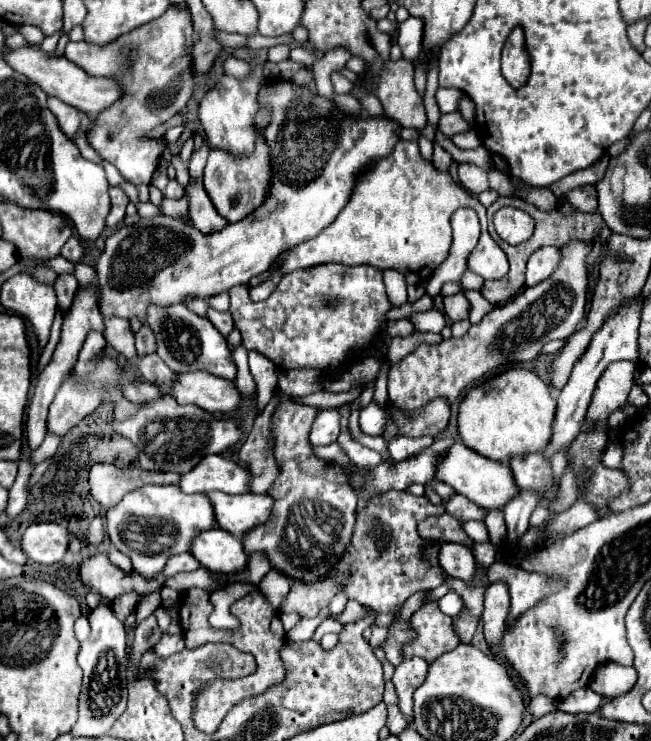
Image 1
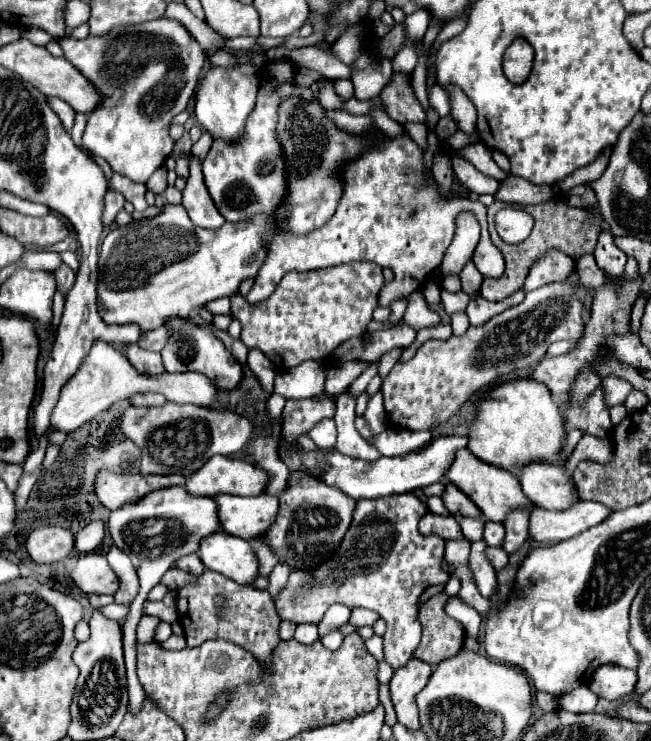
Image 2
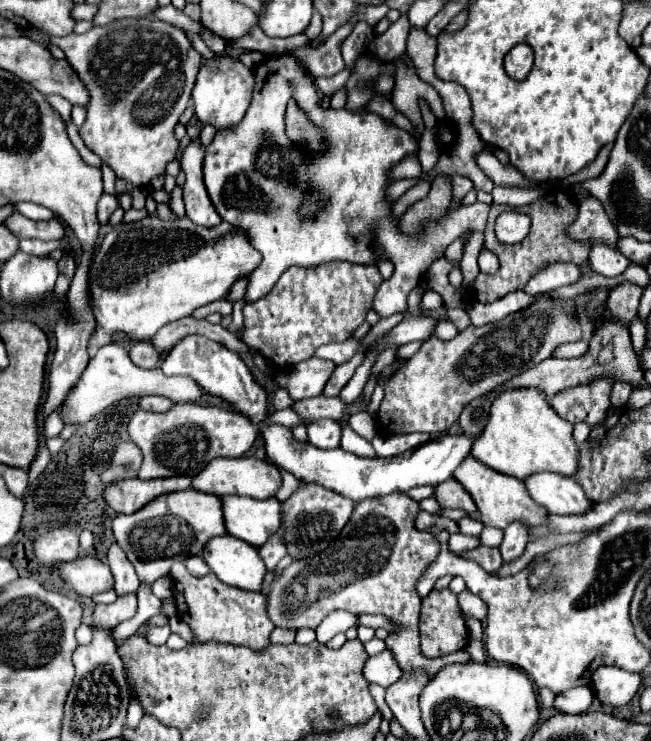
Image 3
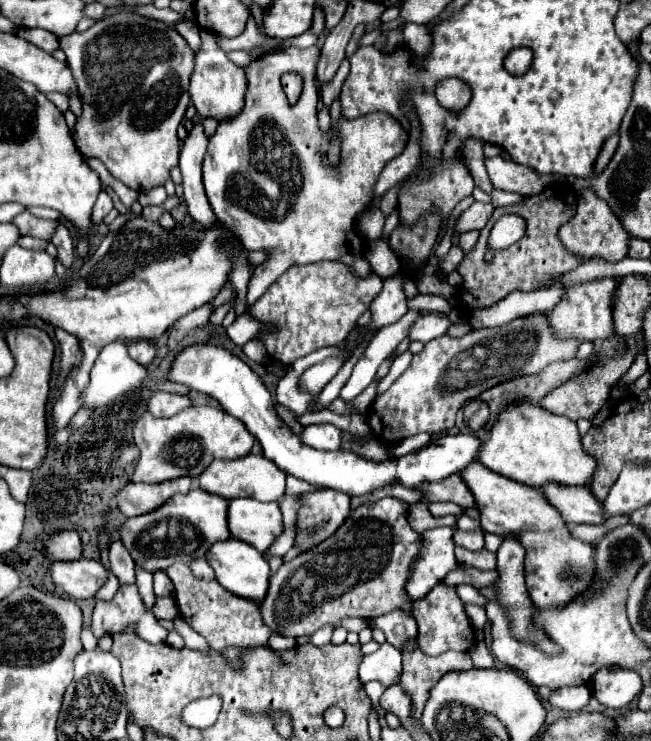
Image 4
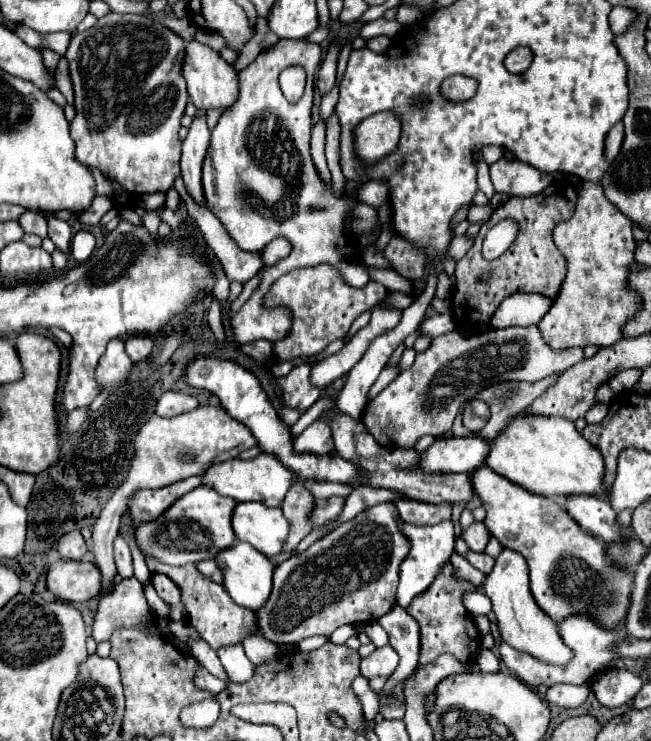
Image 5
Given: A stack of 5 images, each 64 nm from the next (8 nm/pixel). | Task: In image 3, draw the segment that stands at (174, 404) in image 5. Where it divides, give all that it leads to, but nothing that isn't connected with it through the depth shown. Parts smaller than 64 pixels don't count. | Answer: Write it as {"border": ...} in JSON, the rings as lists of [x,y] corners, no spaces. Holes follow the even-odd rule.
{"border":[[[144,396],[140,400],[140,408],[142,410],[150,410],[150,412],[168,412],[176,402],[168,400],[164,396]]]}

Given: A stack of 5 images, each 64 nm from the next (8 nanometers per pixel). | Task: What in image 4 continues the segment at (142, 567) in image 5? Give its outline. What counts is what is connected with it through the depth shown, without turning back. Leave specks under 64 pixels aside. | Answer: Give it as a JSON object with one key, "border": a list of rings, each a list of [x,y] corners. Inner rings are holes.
{"border":[[[136,564],[136,584],[138,584],[138,590],[140,590],[140,596],[144,600],[144,604],[148,608],[152,608],[152,602],[154,602],[154,590],[152,590],[152,574],[148,574],[148,570],[140,568]]]}

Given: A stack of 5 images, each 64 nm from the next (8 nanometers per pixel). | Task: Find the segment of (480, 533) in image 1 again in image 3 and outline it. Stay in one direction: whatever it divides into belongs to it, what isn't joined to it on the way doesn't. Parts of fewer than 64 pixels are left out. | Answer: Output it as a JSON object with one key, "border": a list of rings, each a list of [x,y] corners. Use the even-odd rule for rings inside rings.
{"border":[[[466,516],[466,518],[460,518],[458,520],[458,526],[460,526],[460,532],[464,534],[470,534],[470,536],[480,536],[482,532],[482,524],[478,518],[472,518],[472,516]]]}

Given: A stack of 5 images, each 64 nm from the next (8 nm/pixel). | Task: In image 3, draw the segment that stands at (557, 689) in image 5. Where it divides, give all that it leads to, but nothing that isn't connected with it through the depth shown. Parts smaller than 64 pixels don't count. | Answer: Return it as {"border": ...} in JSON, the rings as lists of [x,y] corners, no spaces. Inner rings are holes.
{"border":[[[589,686],[570,688],[570,690],[556,694],[554,708],[560,712],[566,712],[566,714],[582,714],[588,710],[592,700],[594,700],[594,694]]]}

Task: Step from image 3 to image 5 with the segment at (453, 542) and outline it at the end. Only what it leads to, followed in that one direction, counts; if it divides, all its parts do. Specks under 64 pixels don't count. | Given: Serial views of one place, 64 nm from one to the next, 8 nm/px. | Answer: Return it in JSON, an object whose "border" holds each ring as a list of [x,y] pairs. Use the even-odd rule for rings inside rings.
{"border":[[[474,522],[470,528],[462,530],[462,538],[466,540],[468,548],[472,548],[474,552],[484,552],[484,548],[490,540],[490,532],[484,526],[484,522]]]}

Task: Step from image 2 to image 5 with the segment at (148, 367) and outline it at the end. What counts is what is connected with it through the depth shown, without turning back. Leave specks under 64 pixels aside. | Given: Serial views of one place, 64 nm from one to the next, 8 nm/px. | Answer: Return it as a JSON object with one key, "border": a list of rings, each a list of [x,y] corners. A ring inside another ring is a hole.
{"border":[[[138,334],[138,336],[128,336],[126,340],[126,354],[134,360],[134,362],[142,362],[146,360],[152,350],[154,350],[154,338],[152,336],[144,336],[144,334]]]}

